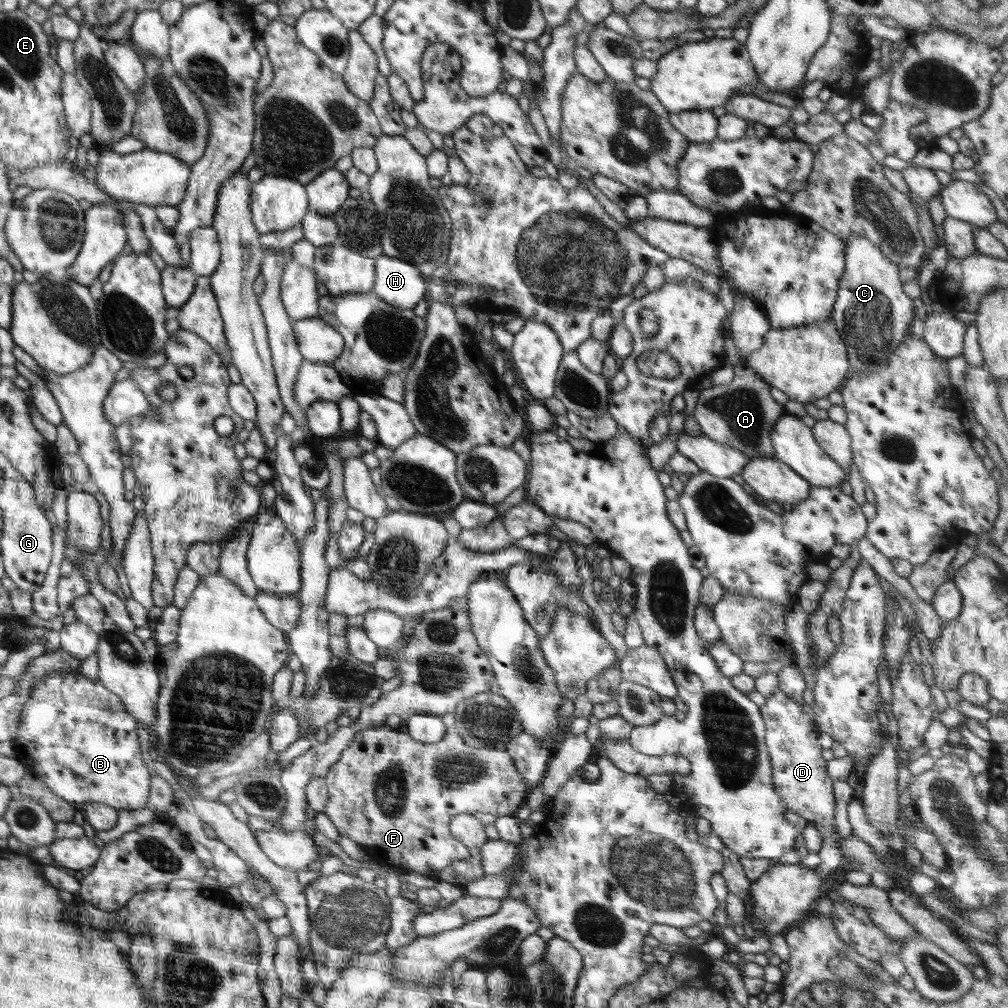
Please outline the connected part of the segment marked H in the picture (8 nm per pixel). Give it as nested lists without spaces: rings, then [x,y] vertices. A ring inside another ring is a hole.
[[[384,254],[375,258],[373,292],[395,307],[413,309],[427,295],[428,279],[413,264]]]

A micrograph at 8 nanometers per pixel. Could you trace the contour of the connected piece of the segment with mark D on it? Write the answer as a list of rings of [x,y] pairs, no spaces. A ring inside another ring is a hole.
[[[780,688],[776,689],[774,695],[768,697],[766,703],[763,706],[759,706],[759,709],[766,727],[765,743],[770,753],[775,793],[783,800],[788,810],[806,819],[808,824],[812,823],[820,832],[820,835],[822,835],[822,839],[824,839],[823,845],[818,852],[821,861],[815,869],[821,881],[825,884],[828,873],[843,864],[845,860],[840,852],[840,848],[838,848],[838,840],[836,840],[838,839],[836,827],[834,827],[836,799],[834,799],[832,788],[833,781],[826,770],[827,761],[821,757],[822,748],[818,744],[819,730],[810,715],[802,710],[803,705],[800,705],[798,702],[794,703],[794,700],[784,695]]]

